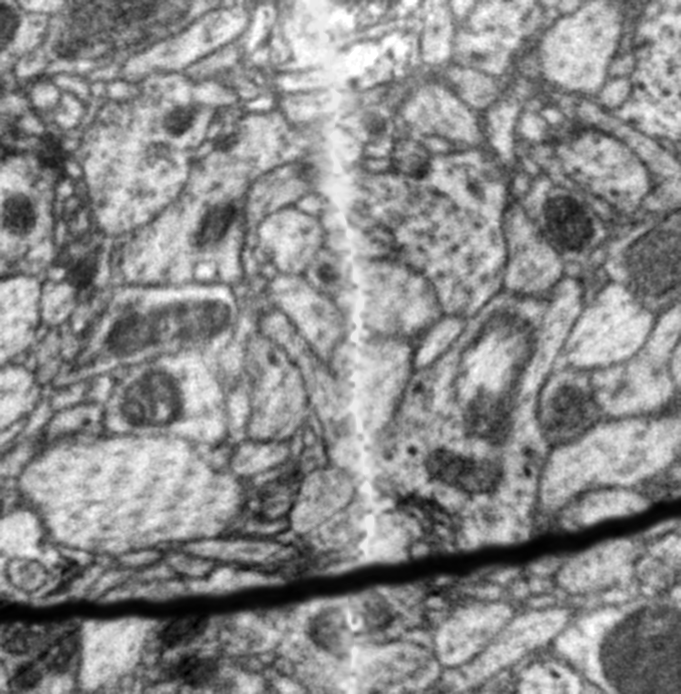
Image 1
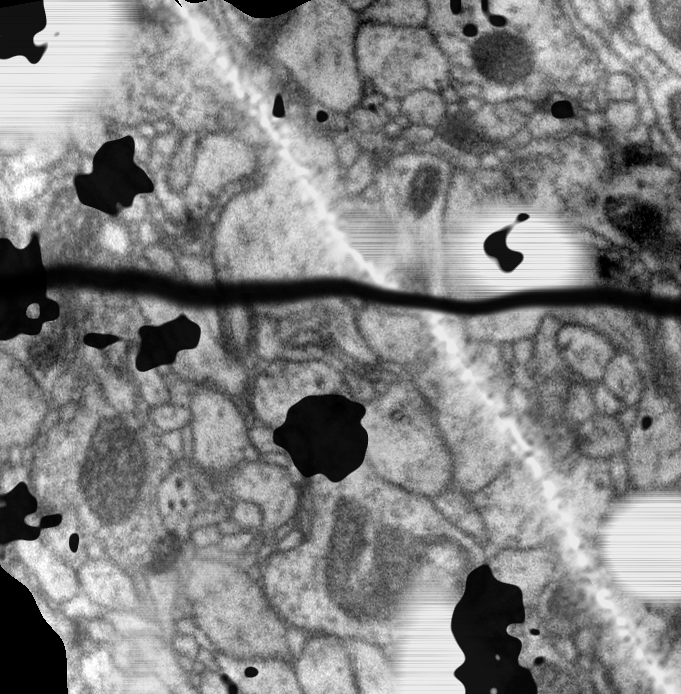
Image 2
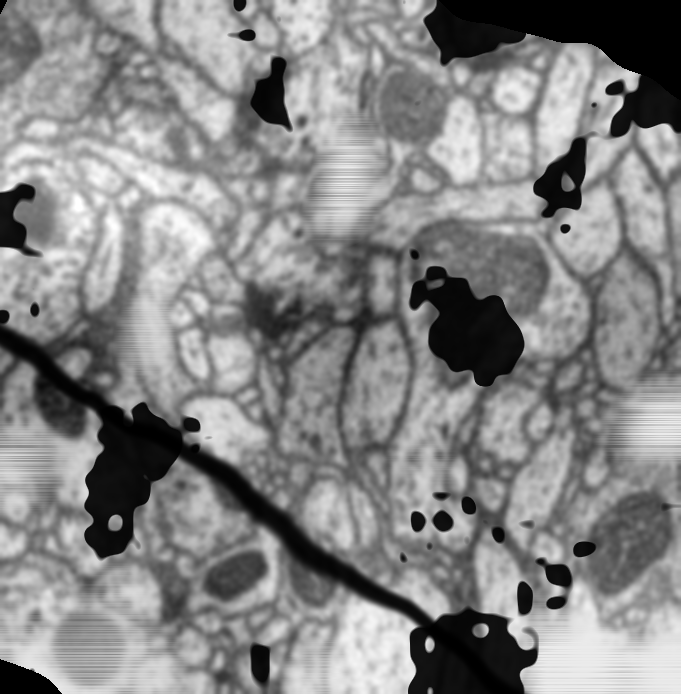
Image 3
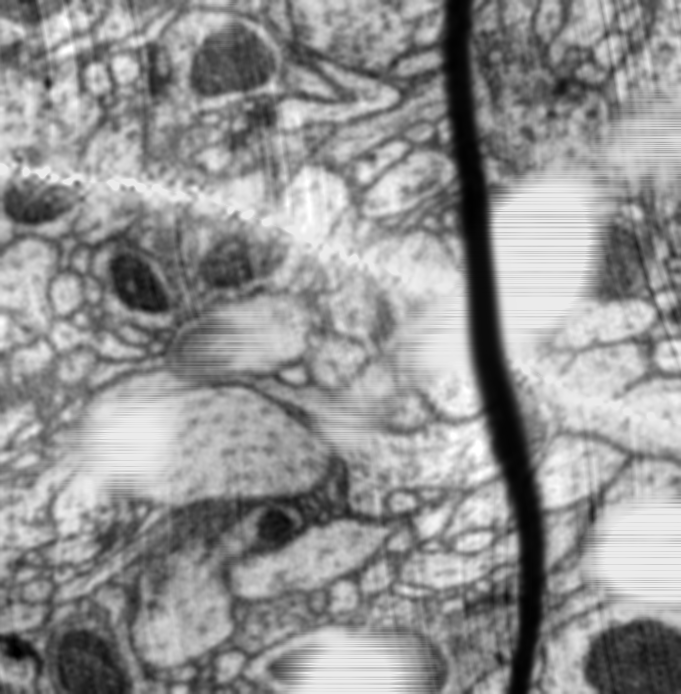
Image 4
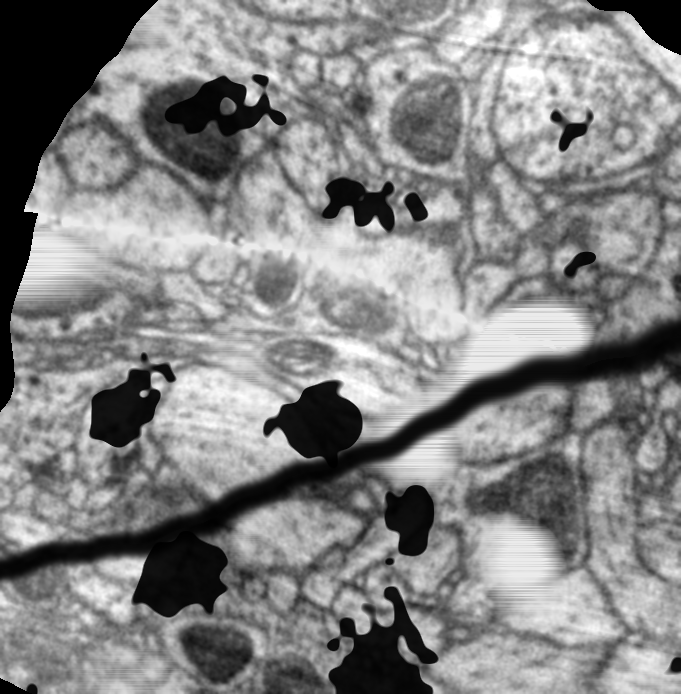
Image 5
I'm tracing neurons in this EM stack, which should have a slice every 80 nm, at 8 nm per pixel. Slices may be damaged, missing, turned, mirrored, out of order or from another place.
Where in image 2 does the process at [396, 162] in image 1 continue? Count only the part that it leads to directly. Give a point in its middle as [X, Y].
[602, 437]

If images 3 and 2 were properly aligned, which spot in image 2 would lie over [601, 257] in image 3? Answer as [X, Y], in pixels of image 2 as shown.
[306, 659]

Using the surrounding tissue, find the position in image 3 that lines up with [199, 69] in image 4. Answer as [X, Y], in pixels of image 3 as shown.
[50, 405]

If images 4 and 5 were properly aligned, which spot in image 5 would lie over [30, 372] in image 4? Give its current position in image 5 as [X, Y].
[123, 289]

